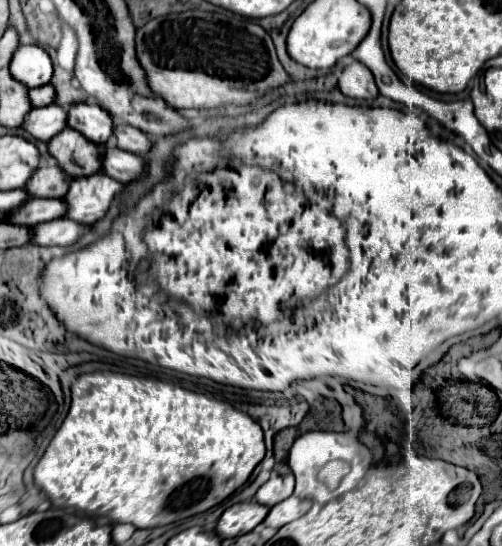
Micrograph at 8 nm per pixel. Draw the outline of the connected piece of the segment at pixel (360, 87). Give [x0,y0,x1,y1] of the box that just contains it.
[338,60,378,100]

